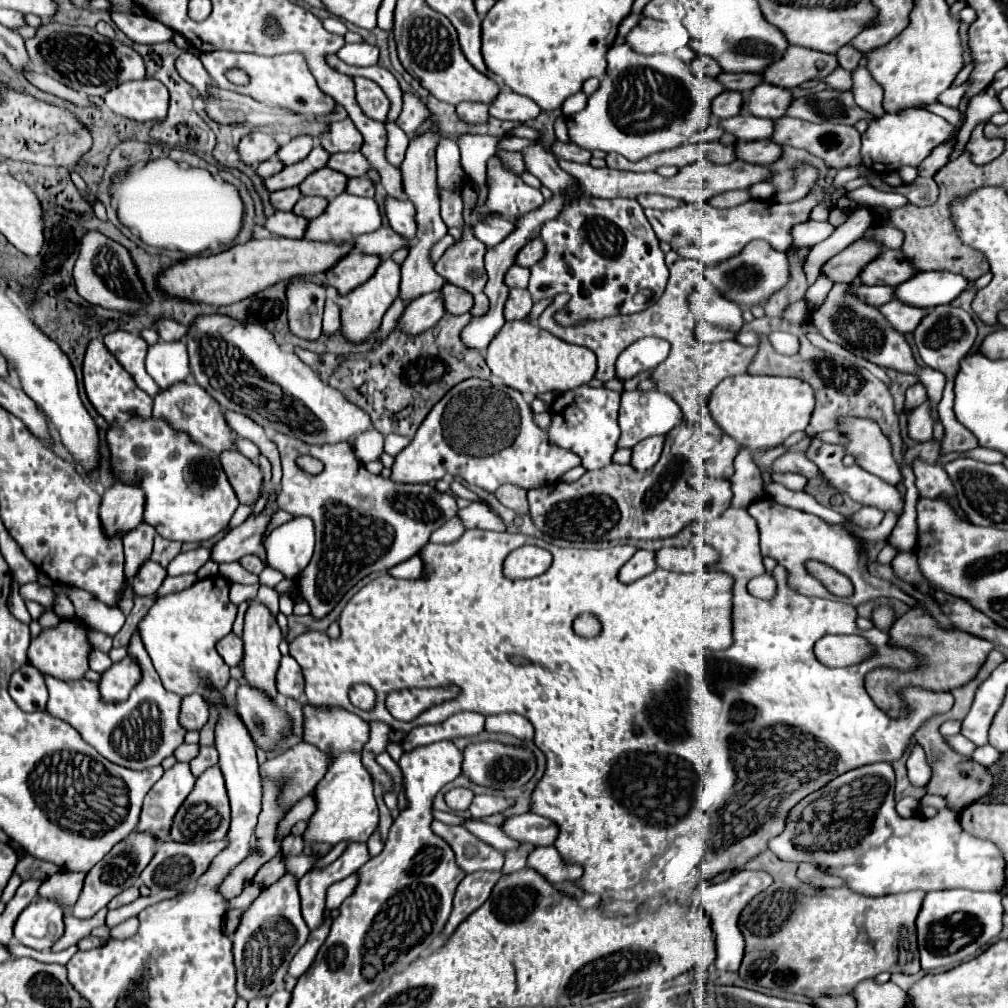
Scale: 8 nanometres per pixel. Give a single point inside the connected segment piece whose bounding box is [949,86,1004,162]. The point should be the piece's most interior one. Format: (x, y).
(982, 106)

